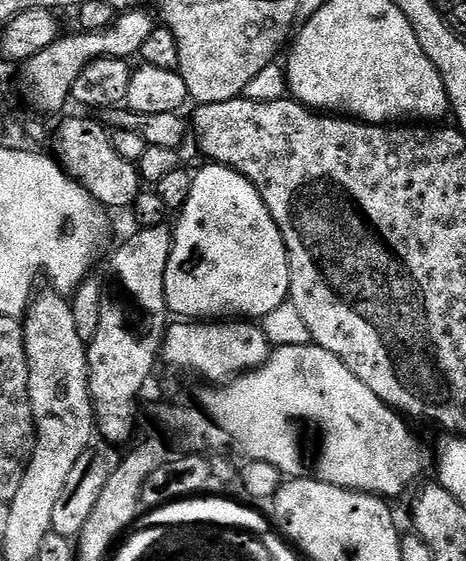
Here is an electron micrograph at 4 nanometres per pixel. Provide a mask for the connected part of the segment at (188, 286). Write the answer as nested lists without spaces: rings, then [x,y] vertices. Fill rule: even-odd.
[[[215,162],[205,163],[205,168],[194,175],[194,190],[190,190],[190,198],[186,206],[179,209],[180,221],[174,224],[172,233],[172,253],[170,262],[166,266],[166,302],[169,313],[176,318],[191,318],[196,322],[216,322],[221,318],[262,318],[270,314],[270,310],[278,310],[289,299],[288,287],[290,286],[290,266],[288,265],[288,251],[284,245],[282,234],[266,206],[266,202],[260,197],[260,191],[251,184],[242,173],[235,168],[228,168],[224,164]]]

